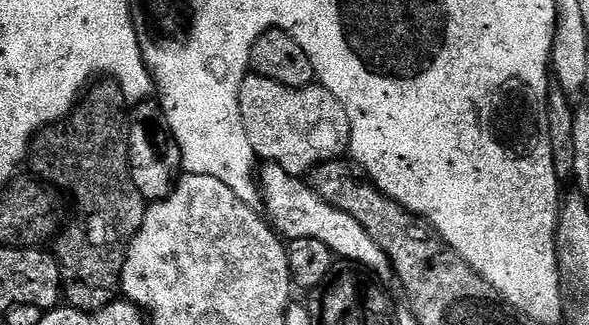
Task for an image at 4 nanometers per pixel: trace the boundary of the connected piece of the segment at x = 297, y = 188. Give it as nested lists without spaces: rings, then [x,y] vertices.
[[[265,163],[259,169],[259,184],[264,212],[282,238],[289,241],[320,239],[322,243],[327,243],[327,247],[331,247],[338,258],[364,265],[381,279],[394,276],[393,267],[379,243],[375,243],[375,239],[371,239],[371,235],[367,235],[367,231],[351,215],[328,205],[302,178],[287,175],[283,167]]]

